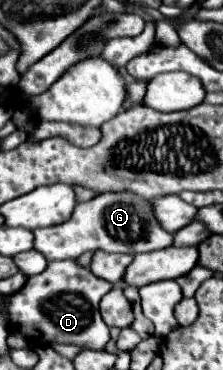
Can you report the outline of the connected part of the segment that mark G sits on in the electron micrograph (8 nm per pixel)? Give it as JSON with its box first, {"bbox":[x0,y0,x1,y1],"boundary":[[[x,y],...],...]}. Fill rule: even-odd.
{"bbox":[34,194,172,262],"boundary":[[[98,194],[90,202],[76,204],[72,218],[64,224],[48,226],[48,228],[36,228],[34,232],[34,248],[50,262],[50,260],[70,260],[78,258],[80,254],[88,250],[106,250],[106,252],[128,252],[128,254],[140,254],[140,252],[152,252],[160,248],[168,248],[172,244],[172,234],[162,230],[158,220],[152,214],[150,202],[128,194]]]}

